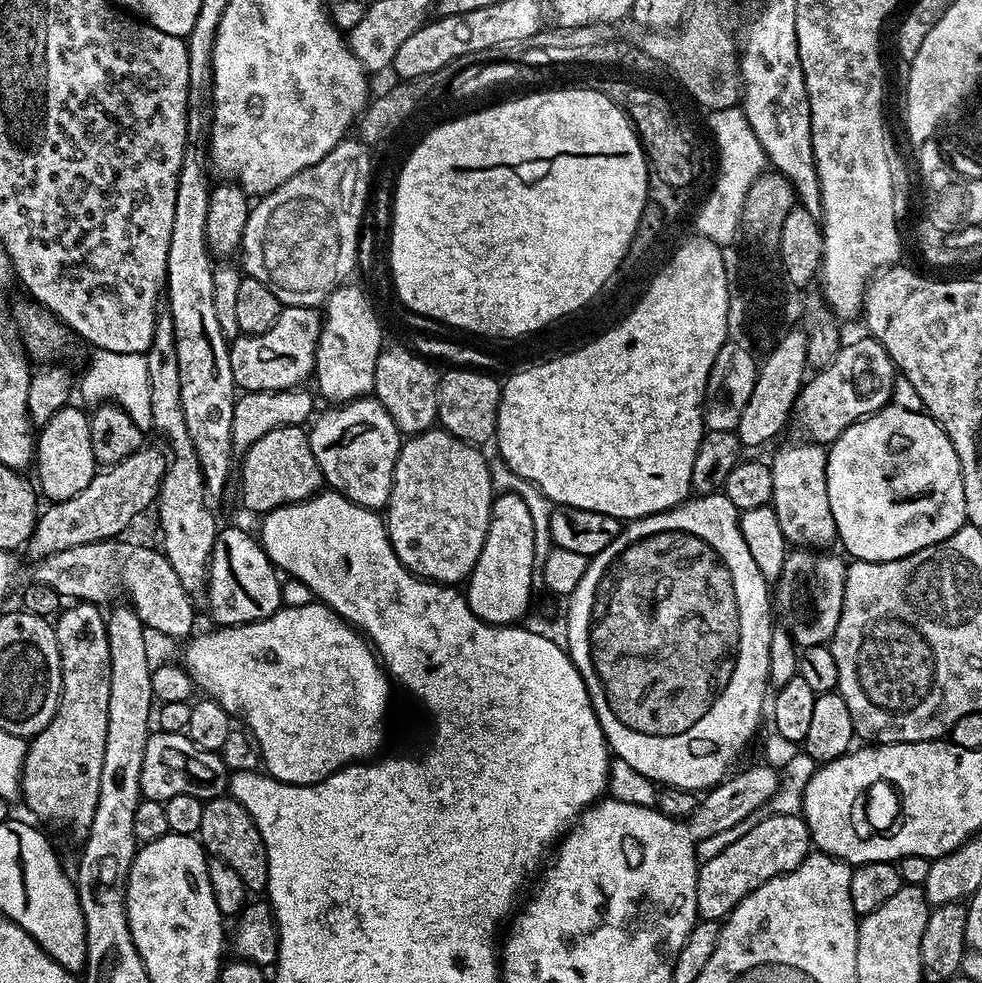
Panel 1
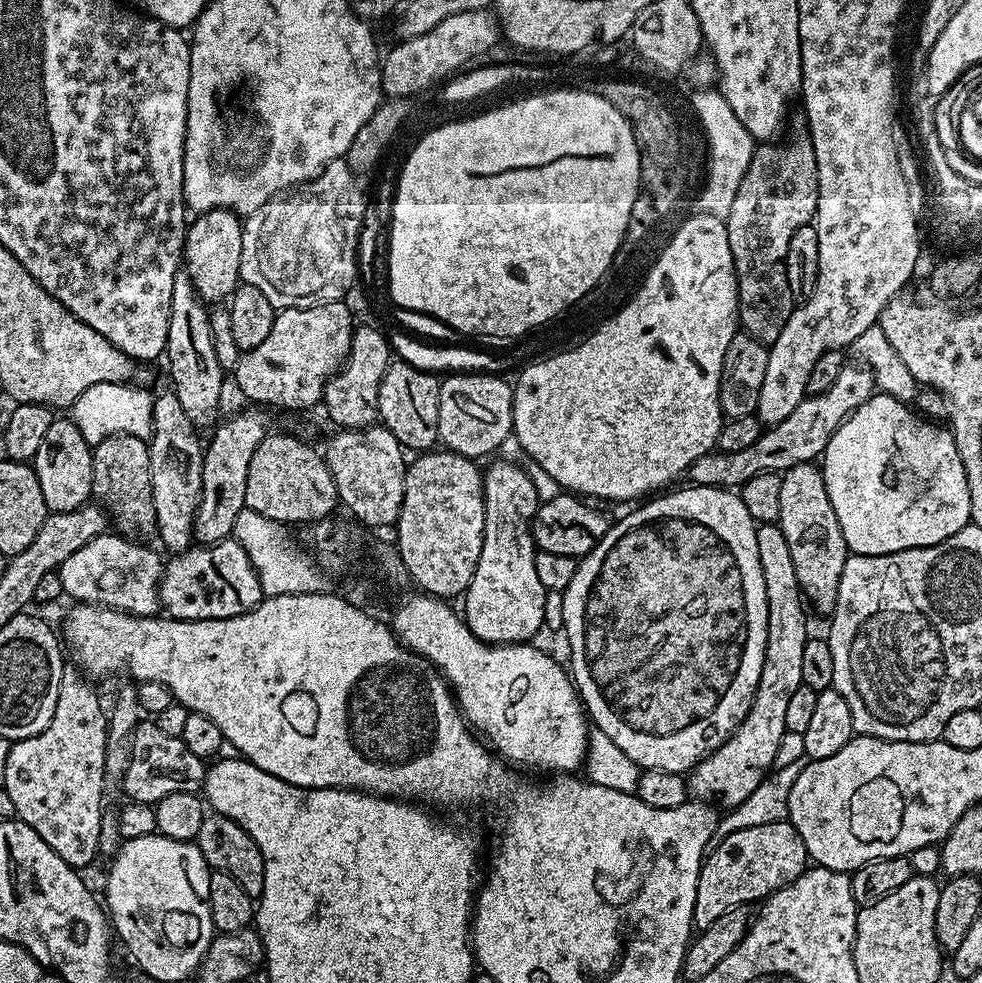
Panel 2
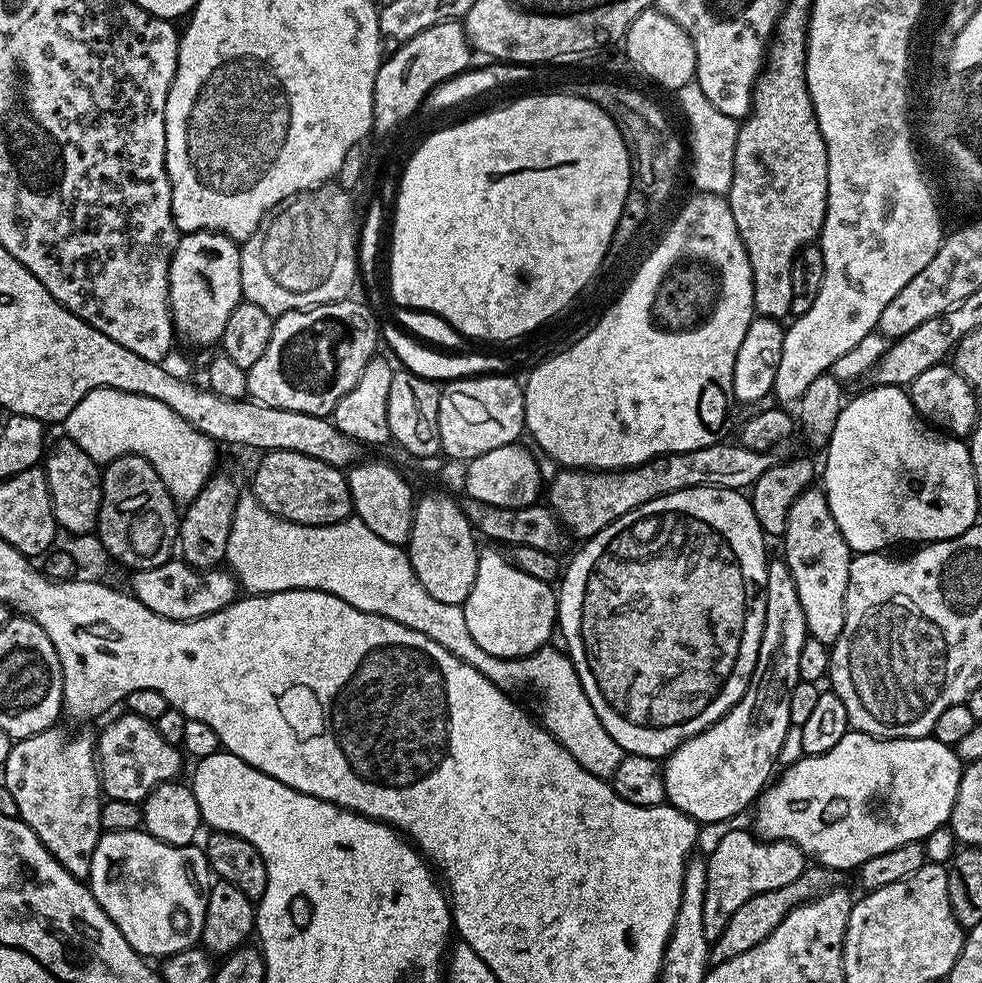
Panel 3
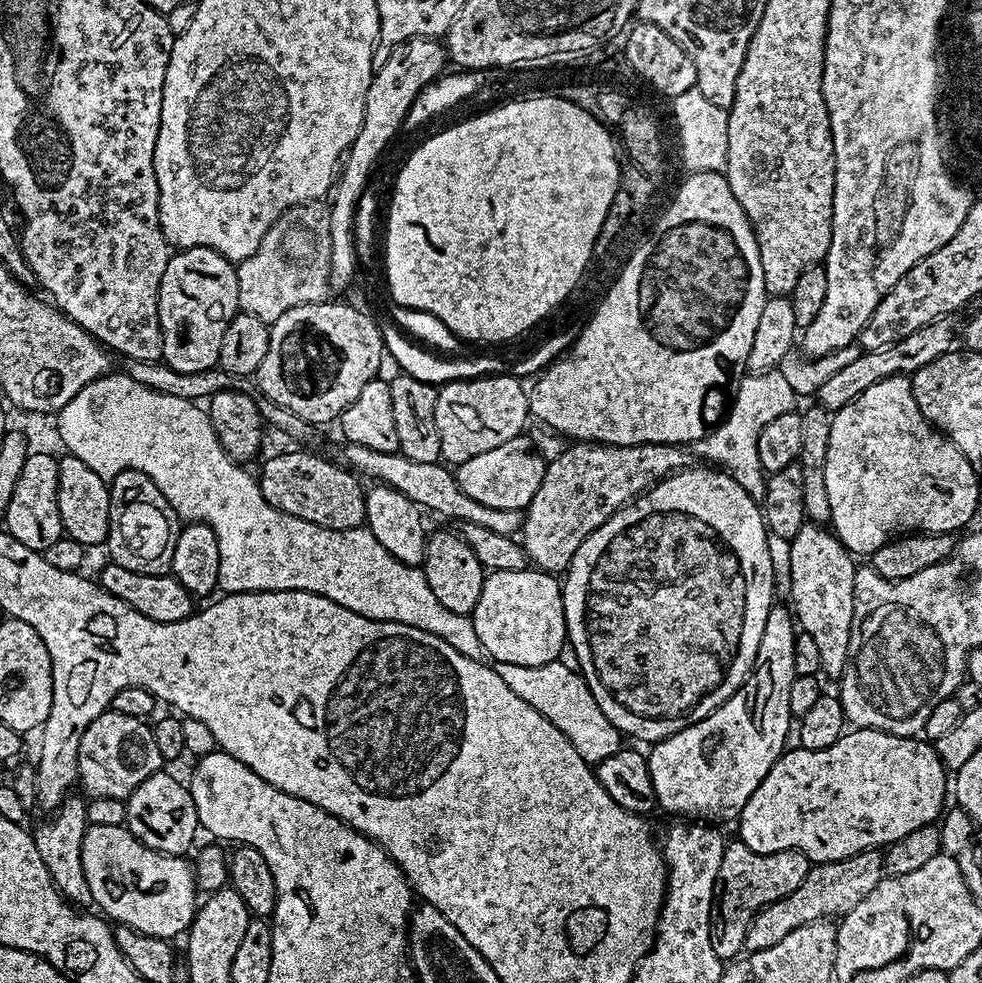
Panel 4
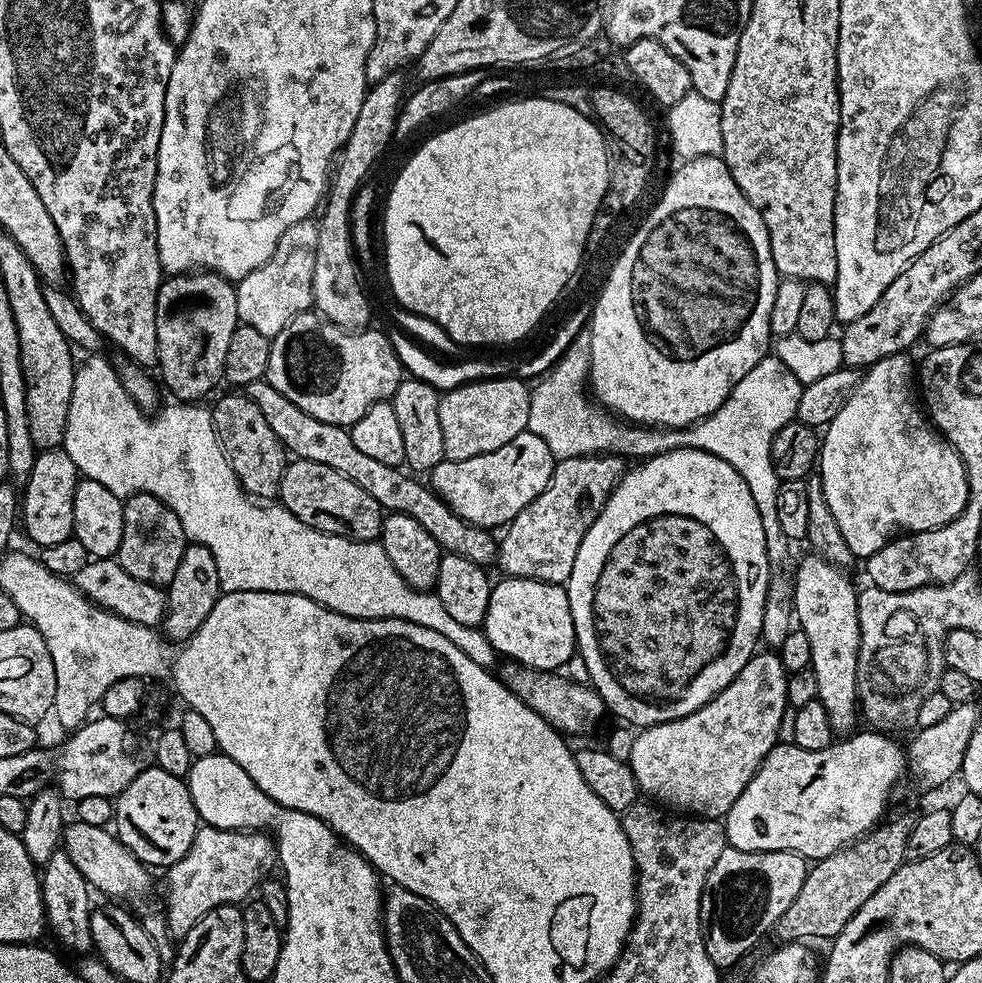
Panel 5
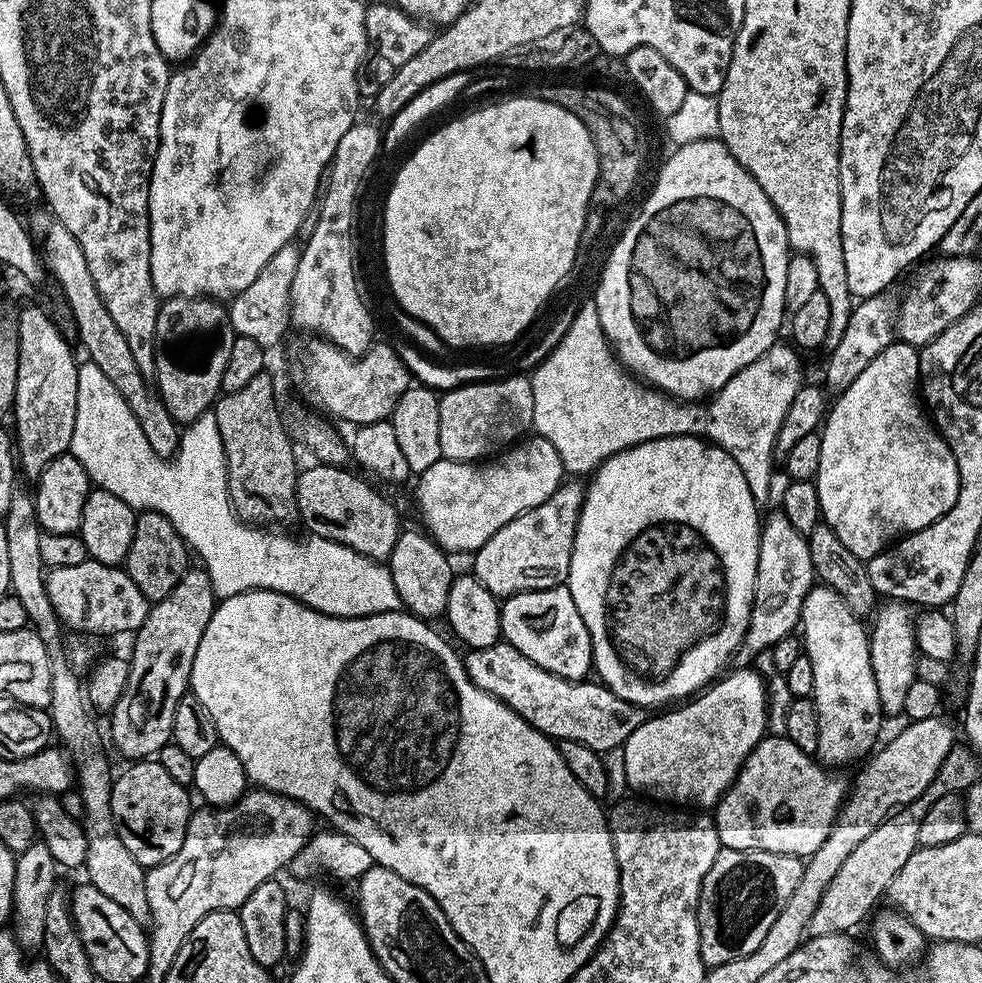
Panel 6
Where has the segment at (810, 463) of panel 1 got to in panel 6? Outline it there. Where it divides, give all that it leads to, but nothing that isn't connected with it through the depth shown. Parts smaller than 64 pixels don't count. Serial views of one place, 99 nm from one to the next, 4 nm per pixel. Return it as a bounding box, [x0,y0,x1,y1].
[799,582,882,766]

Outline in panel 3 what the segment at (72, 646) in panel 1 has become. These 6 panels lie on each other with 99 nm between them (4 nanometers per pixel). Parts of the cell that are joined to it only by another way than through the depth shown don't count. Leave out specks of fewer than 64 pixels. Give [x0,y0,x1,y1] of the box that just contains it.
[2,727,105,878]

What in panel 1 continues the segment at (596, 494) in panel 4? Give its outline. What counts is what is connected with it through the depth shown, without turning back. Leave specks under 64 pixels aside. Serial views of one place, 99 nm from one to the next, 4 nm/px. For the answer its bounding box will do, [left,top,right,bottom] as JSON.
[794,335,898,446]

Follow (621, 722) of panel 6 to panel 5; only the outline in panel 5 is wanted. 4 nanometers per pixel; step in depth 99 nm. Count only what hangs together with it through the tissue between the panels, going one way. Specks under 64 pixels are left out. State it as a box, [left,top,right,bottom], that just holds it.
[498,662,606,734]

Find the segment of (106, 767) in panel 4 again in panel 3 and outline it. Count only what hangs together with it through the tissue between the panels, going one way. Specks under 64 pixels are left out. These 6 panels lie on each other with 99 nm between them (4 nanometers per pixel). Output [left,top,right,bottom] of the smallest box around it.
[96,714,182,804]

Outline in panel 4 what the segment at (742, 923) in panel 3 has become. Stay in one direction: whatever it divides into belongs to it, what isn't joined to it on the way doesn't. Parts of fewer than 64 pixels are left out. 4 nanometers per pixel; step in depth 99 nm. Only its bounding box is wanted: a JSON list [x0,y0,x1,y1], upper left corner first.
[744,850,884,952]

